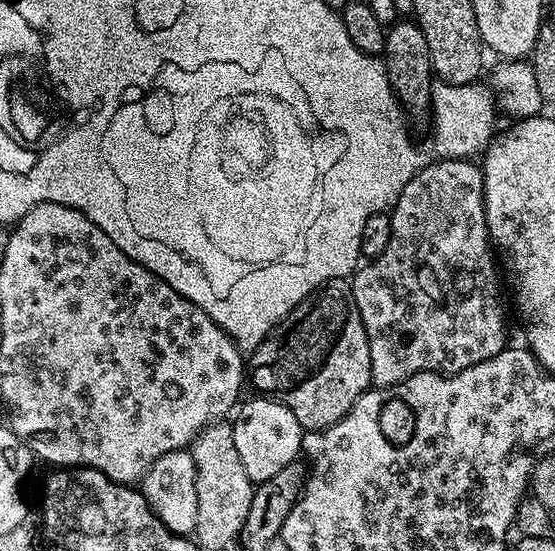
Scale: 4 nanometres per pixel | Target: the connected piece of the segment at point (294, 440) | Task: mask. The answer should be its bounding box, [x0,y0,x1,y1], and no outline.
[231,398,305,485]

